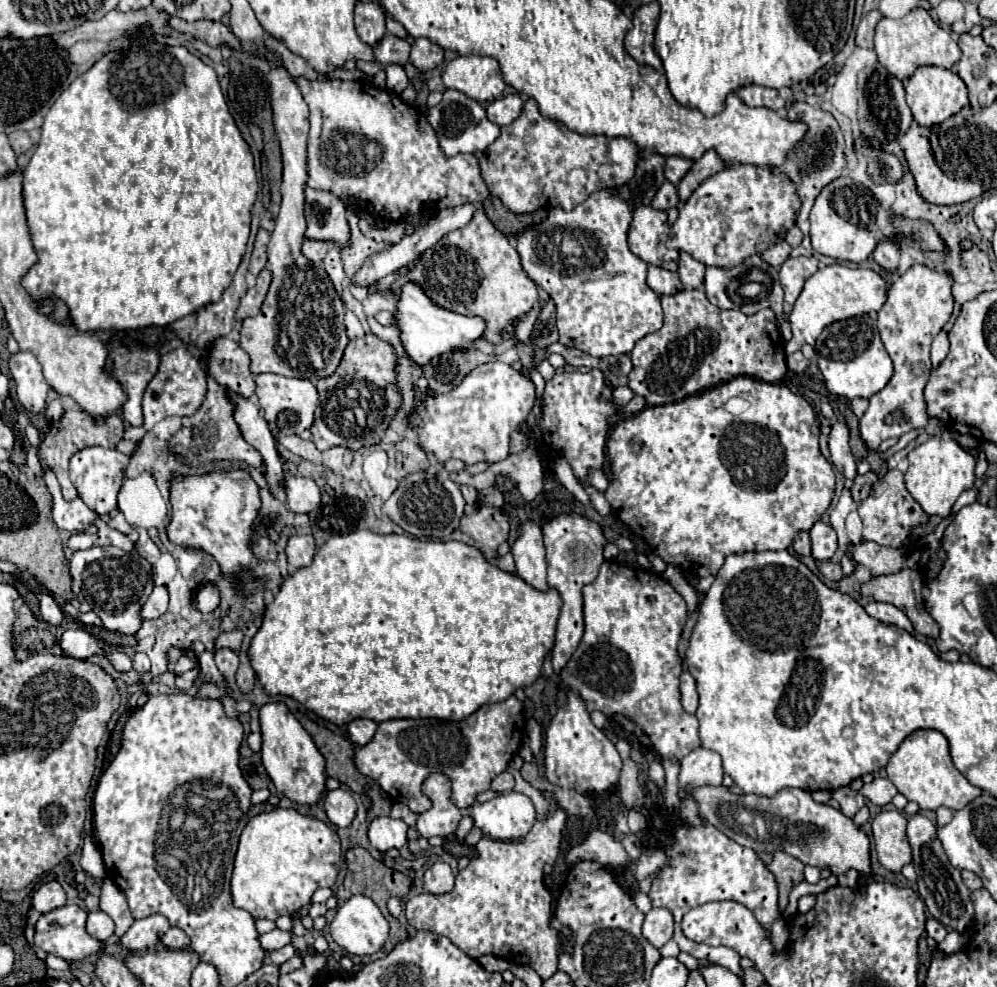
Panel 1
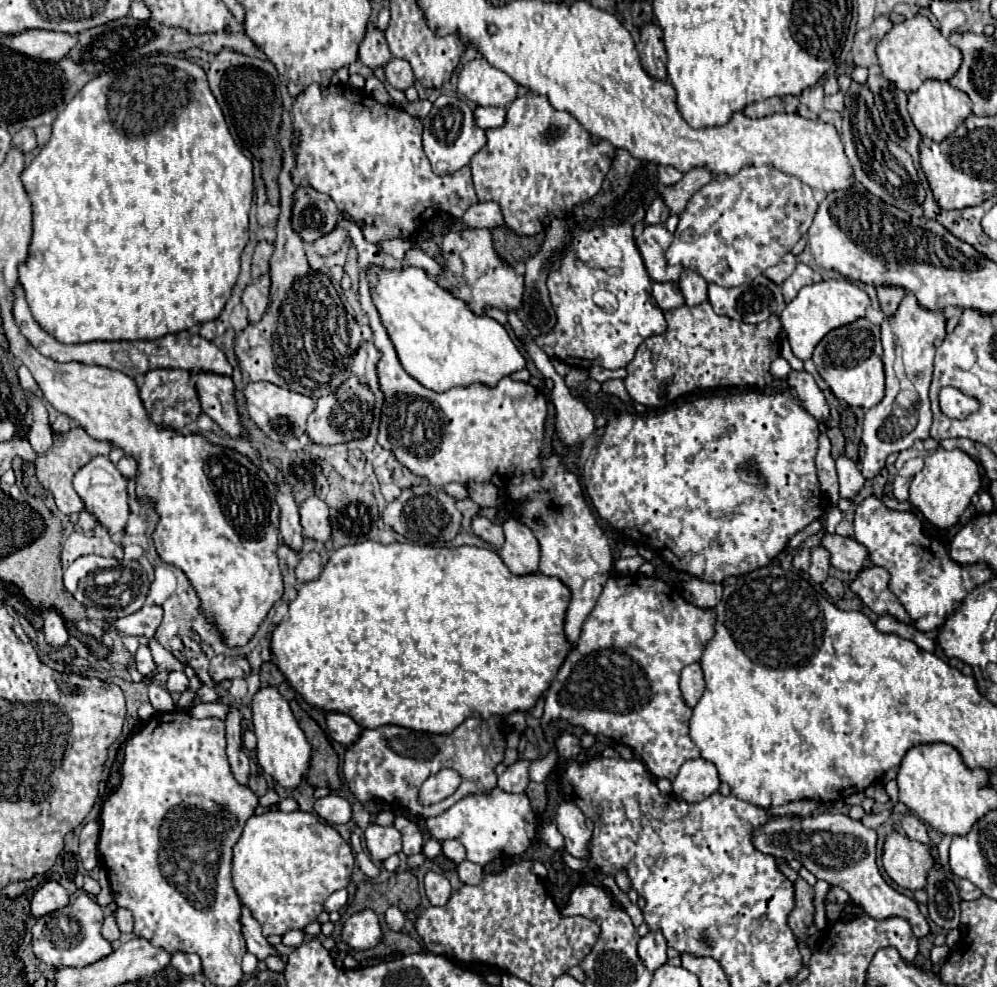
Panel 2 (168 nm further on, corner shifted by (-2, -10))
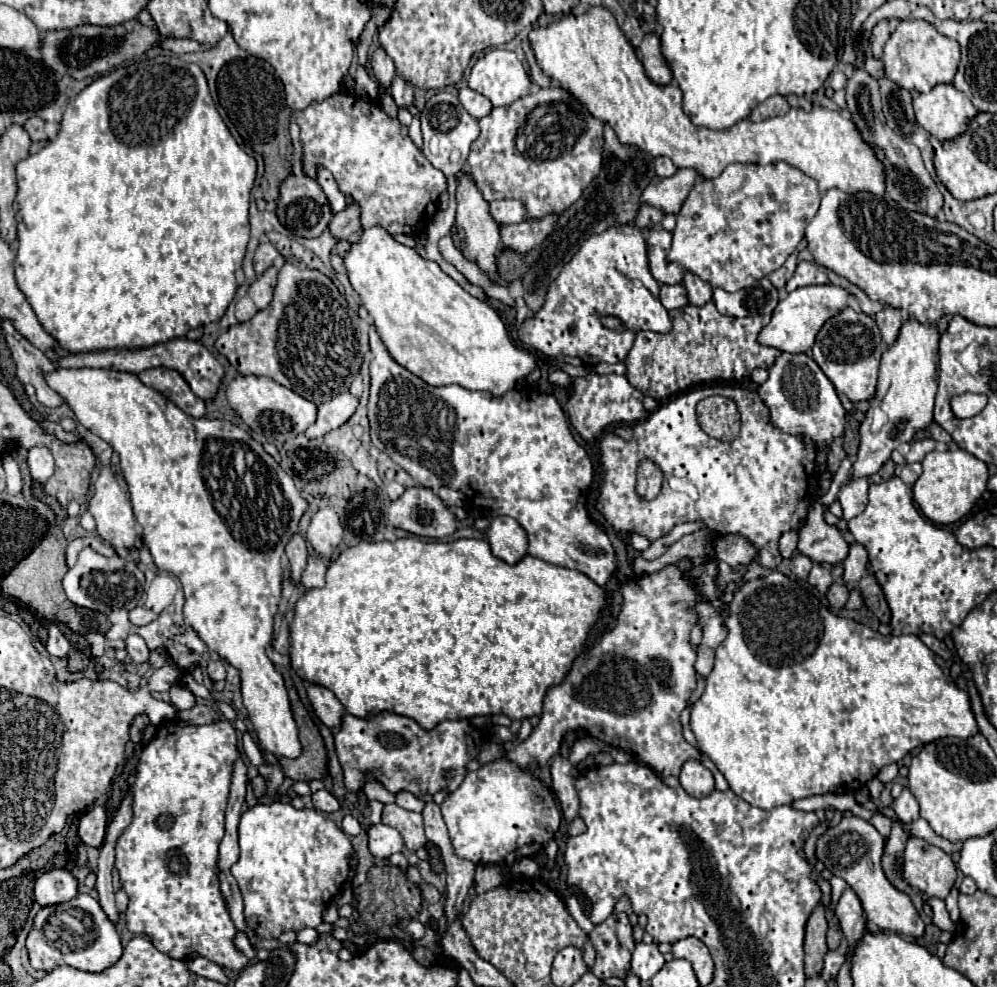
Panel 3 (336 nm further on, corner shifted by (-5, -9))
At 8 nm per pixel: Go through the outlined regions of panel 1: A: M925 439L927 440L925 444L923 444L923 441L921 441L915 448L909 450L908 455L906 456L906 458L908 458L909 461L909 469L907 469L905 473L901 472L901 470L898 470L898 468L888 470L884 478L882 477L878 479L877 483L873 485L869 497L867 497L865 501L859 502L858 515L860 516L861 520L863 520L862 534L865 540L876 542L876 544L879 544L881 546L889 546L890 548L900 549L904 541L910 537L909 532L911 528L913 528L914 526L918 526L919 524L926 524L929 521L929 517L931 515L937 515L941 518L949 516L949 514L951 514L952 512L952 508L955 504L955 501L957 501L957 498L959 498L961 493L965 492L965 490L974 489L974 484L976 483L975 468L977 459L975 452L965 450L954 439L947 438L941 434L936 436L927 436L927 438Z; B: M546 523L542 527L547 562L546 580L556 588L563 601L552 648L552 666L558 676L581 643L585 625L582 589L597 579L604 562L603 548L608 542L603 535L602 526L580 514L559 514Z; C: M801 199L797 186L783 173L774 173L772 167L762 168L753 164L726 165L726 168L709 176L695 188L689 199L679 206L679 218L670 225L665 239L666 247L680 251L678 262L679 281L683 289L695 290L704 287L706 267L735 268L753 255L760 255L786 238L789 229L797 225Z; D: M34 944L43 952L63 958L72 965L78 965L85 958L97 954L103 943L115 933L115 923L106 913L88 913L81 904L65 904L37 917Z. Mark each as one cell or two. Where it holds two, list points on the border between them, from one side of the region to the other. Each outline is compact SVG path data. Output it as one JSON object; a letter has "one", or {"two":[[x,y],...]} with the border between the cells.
{"A":{"two":[[904,473],[903,481],[906,490],[929,516]]},"B":"one","C":{"two":[[680,251],[686,251],[705,267]]},"D":{"two":[[88,913],[85,921],[86,931],[102,943]]}}

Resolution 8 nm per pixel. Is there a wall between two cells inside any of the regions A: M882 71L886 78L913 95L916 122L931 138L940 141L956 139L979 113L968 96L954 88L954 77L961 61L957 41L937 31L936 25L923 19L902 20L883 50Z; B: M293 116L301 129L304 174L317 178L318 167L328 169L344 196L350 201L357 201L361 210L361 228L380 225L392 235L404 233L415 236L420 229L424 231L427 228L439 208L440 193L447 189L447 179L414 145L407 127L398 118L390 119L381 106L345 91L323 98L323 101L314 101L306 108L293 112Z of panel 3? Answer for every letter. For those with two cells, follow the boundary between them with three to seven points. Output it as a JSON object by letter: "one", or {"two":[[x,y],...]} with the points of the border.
{"A":{"two":[[952,84],[936,84],[926,92],[917,91],[913,93]]},"B":"one"}

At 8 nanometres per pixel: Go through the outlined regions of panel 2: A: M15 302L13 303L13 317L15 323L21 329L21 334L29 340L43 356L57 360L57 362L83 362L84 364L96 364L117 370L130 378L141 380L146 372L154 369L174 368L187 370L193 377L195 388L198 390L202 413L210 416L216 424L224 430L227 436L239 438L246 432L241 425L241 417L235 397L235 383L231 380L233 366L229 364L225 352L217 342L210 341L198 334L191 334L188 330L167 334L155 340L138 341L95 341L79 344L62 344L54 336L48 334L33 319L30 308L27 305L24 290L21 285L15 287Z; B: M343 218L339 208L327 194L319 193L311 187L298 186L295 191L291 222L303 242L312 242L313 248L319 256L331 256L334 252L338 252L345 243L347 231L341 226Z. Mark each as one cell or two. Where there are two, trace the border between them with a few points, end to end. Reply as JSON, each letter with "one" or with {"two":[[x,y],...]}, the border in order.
{"A":{"two":[[192,375],[199,372],[213,372],[230,378]]},"B":{"two":[[340,225],[338,224],[329,233],[325,233],[312,242]]}}

